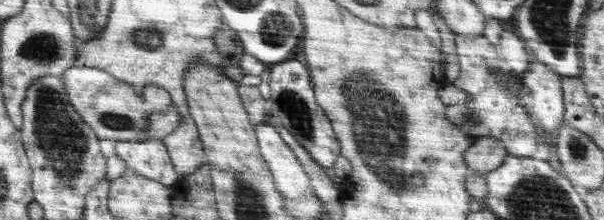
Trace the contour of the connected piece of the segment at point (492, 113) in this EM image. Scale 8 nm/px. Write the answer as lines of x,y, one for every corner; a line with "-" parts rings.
456,35
456,56
459,59
460,75
451,85
466,91
472,100
467,103
446,105
446,118
467,132
473,141
478,137
494,137
504,143
509,154
519,157
537,156
540,142
529,113
511,89
501,87
490,72
492,69
506,70
496,45
483,35
475,39

